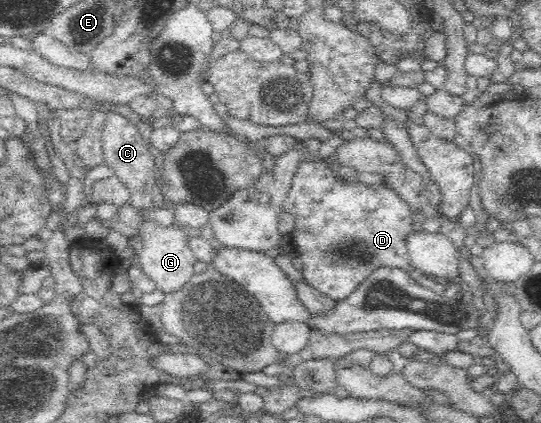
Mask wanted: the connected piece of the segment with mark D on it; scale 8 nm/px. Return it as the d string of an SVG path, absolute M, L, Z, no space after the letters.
M307 156L293 176L292 186L284 203L284 211L293 216L295 230L289 237L295 242L297 258L301 262L301 274L304 282L316 288L321 294L332 298L333 301L345 300L355 289L377 268L388 266L404 270L421 286L444 296L445 298L461 299L462 288L449 280L436 280L430 275L413 268L407 251L407 236L413 231L413 213L407 203L385 185L369 187L363 181L345 184L330 161L321 161Z

